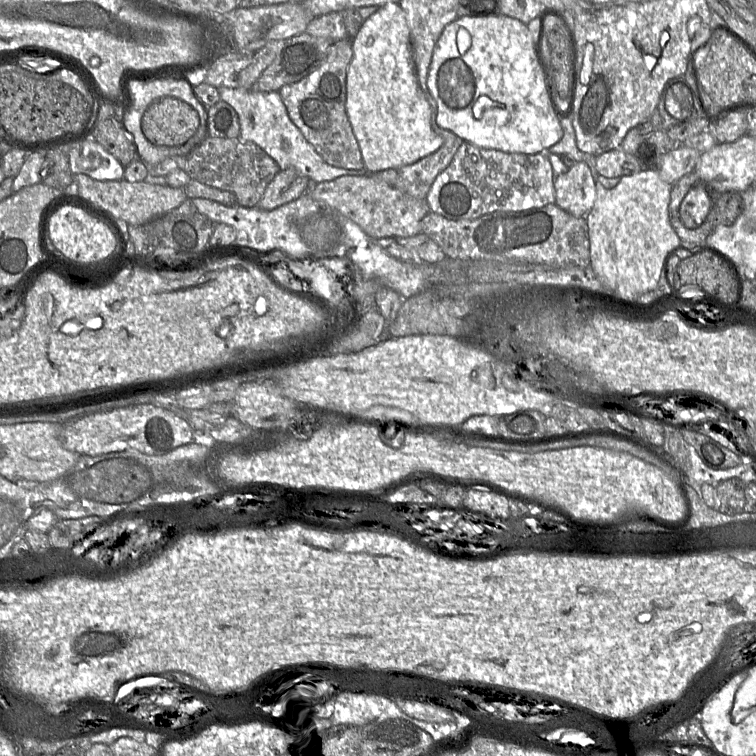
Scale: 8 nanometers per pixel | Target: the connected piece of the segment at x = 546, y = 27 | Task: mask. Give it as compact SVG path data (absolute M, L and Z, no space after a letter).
M547 13L540 22L542 61L550 77L558 109L563 117L567 117L575 78L573 38L560 14Z

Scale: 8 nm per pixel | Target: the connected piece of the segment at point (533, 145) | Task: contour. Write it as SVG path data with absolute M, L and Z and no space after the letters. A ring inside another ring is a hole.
M504 14L459 16L449 23L435 45L426 89L437 105L435 122L438 126L475 146L537 154L548 152L563 137L560 119L549 103L531 34L524 23Z

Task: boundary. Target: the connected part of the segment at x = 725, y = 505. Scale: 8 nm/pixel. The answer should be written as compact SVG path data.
M727 479L716 486L702 484L700 497L704 503L721 513L739 514L744 512L745 484L739 479Z

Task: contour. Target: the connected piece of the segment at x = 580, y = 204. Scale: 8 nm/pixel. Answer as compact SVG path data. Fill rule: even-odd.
M582 161L555 177L555 204L577 217L585 217L596 200L596 186L589 166Z

